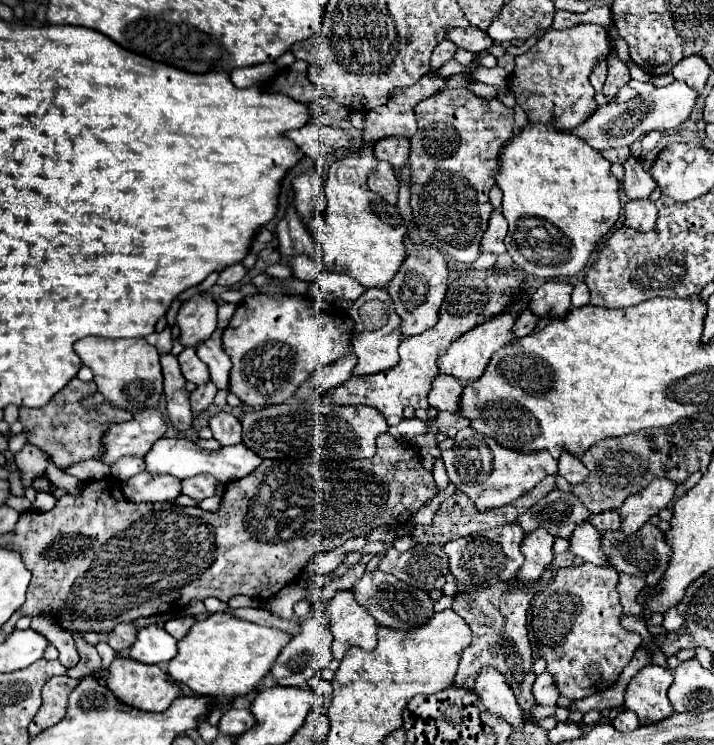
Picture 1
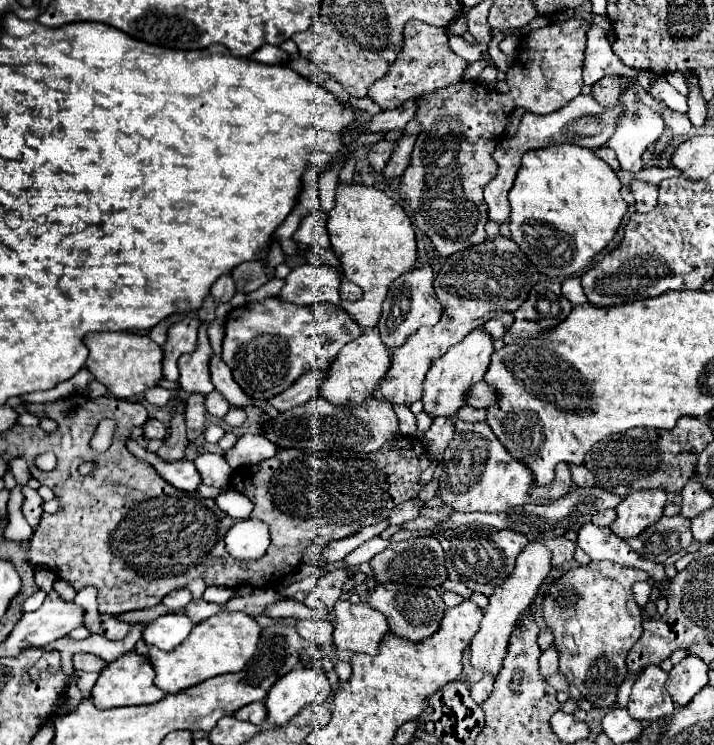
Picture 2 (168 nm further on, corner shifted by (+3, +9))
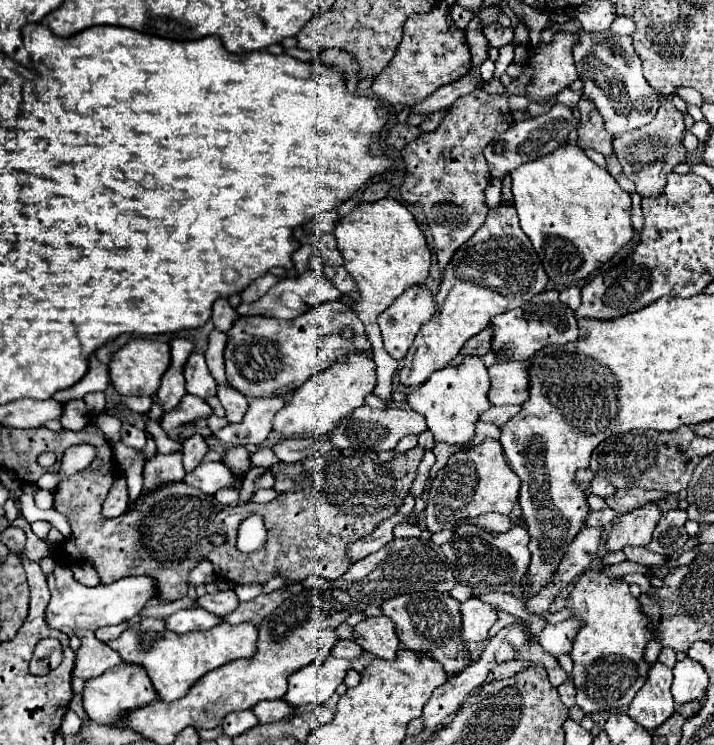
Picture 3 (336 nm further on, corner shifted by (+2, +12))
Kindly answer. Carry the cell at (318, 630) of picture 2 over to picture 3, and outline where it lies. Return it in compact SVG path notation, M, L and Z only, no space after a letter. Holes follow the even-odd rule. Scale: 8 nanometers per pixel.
M338 640L336 642L336 646L332 648L332 656L334 658L342 658L342 660L352 660L352 658L356 658L356 656L360 656L360 652L362 652L362 648L356 644L356 642L352 642L352 640Z

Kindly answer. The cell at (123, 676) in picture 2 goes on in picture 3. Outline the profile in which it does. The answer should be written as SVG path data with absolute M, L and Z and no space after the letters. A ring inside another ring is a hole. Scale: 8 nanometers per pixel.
M122 662L116 668L106 670L102 676L86 680L86 688L84 688L82 698L84 698L84 710L94 722L114 724L122 712L150 704L152 700L158 698L158 694L154 690L154 686L150 684L150 678L148 678L144 666L140 668L140 664Z

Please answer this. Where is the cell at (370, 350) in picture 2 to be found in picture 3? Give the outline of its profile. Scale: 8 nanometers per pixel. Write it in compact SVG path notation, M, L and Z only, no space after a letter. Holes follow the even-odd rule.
M348 352L344 360L338 360L324 372L316 374L302 388L294 390L288 404L274 416L274 430L278 438L290 438L296 434L312 434L324 436L338 424L342 418L350 416L350 412L364 404L364 398L372 394L376 386L376 364L370 352Z

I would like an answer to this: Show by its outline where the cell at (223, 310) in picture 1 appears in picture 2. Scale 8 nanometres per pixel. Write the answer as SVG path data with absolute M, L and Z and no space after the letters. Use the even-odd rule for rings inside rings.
M204 323L199 326L199 339L197 339L197 349L193 353L187 353L187 355L181 355L179 359L179 387L193 395L193 393L199 393L199 395L207 395L211 391L215 391L213 383L209 381L209 359L213 355L211 351L211 345L209 345L209 339L207 339L207 329L209 323Z

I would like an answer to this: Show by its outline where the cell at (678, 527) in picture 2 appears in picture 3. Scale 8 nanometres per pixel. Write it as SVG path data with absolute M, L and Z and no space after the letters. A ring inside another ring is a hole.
M676 508L676 510L664 512L652 534L652 542L646 548L662 556L672 556L676 550L680 550L690 540L684 524L686 524L684 510Z

